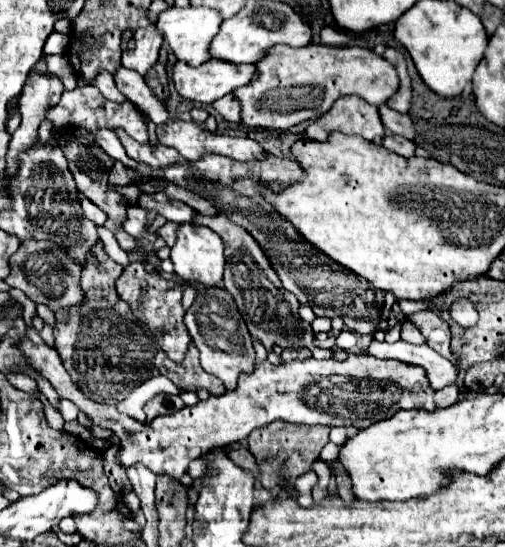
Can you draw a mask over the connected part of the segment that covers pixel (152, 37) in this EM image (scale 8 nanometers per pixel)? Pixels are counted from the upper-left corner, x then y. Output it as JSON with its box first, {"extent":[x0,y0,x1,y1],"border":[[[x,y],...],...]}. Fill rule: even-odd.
{"extent":[123,26,163,76],"border":[[[155,26],[137,28],[133,34],[133,42],[135,46],[131,50],[123,50],[123,66],[129,70],[137,70],[141,76],[145,76],[149,68],[157,62],[163,36]]]}

